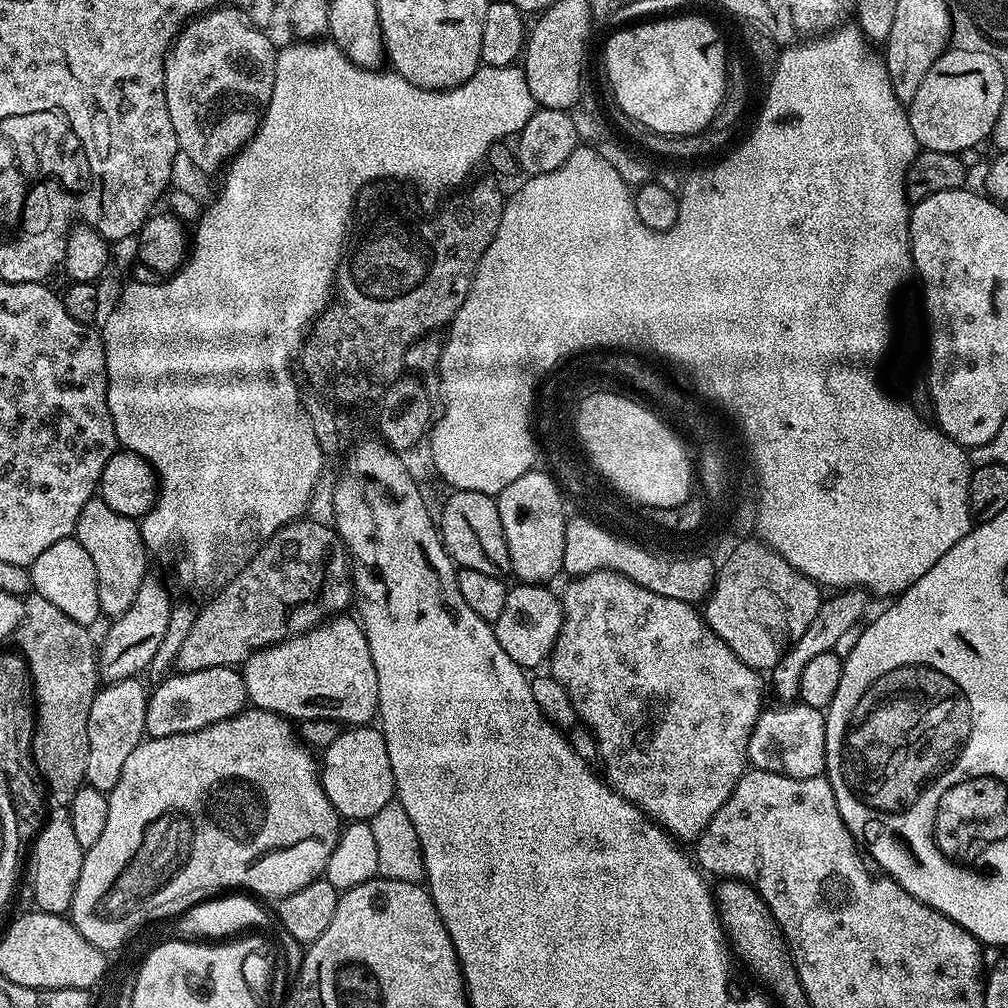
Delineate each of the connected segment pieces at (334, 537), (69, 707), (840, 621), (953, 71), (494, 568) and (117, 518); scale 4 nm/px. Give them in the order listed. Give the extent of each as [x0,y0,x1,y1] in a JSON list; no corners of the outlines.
[[175,518,354,672],[15,594,98,806],[770,590,869,702],[906,47,1005,154],[438,492,511,577],[74,498,150,618]]

